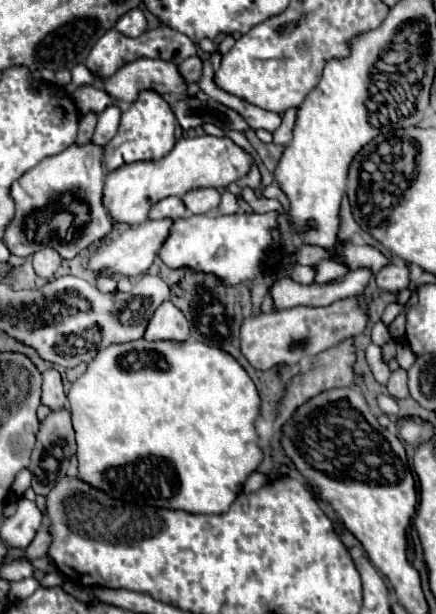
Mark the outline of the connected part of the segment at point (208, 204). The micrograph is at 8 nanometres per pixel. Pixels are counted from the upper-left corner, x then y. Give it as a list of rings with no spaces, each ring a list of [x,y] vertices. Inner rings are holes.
[[[201,188],[201,190],[191,190],[183,196],[183,204],[191,214],[207,214],[209,210],[219,206],[219,192],[215,188]]]

